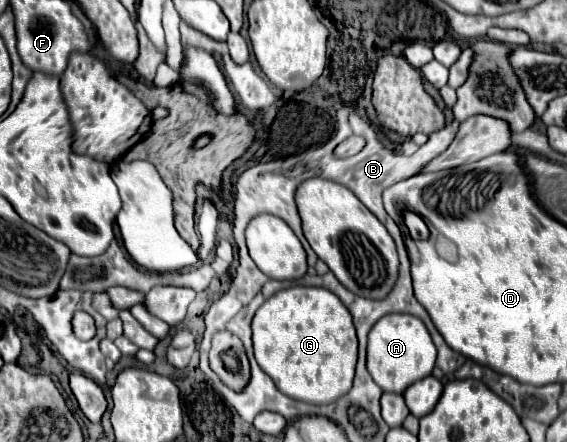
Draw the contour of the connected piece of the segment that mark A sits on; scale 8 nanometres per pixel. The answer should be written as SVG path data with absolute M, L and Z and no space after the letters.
M387 314L369 332L367 370L383 392L403 394L413 382L429 376L437 360L437 348L425 324L411 314Z

